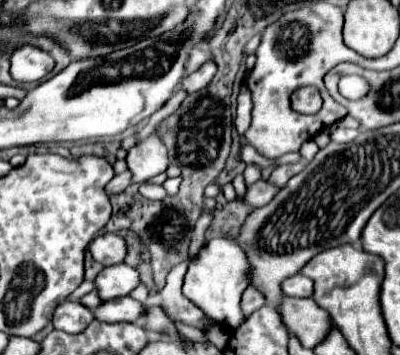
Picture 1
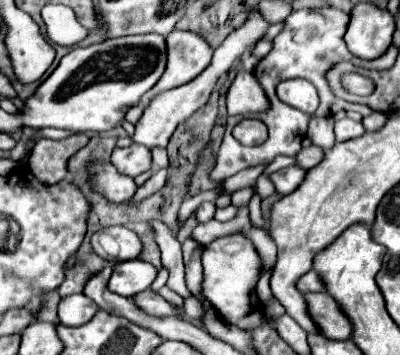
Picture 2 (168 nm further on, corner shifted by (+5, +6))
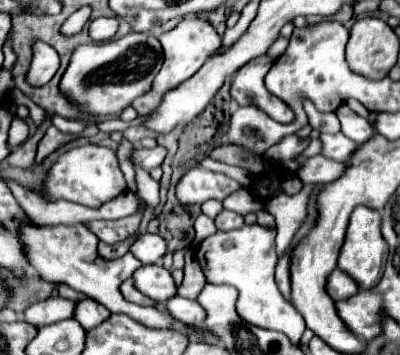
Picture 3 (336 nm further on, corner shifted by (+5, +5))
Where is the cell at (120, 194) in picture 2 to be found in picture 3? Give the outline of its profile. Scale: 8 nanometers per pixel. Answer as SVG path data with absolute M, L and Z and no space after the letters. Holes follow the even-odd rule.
M81 145L75 149L65 151L47 171L47 179L43 181L43 189L39 191L41 195L45 195L49 201L57 201L57 199L65 199L65 201L73 201L85 207L95 207L99 209L103 203L111 201L113 197L117 197L119 193L127 191L127 183L125 177L119 169L119 161L113 149L103 147L103 145Z

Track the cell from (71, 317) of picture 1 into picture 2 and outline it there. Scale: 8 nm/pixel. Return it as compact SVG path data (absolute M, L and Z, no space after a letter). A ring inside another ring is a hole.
M85 294L65 296L61 298L57 308L59 322L65 326L81 326L89 322L95 312L97 312L97 304L93 304L93 300L89 300Z

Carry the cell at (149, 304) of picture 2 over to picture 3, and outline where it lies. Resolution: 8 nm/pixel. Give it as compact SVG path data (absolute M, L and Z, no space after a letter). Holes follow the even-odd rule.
M173 297L173 301L165 301L165 307L175 319L179 319L183 323L189 323L189 325L203 325L205 323L207 313L197 301Z

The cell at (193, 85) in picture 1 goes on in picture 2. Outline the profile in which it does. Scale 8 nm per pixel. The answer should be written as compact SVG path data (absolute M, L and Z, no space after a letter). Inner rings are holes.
M173 30L171 34L167 34L167 52L167 70L161 76L161 80L141 98L137 106L129 108L129 112L125 114L125 120L129 120L131 124L135 124L141 118L143 108L147 108L157 94L183 86L197 78L209 66L213 54L213 50L201 36L181 30Z

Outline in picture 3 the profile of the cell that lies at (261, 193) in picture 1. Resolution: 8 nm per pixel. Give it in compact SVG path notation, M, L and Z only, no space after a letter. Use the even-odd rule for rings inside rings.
M317 155L317 157L311 157L305 161L305 165L297 171L297 177L303 183L323 185L323 183L331 183L337 177L341 177L345 173L345 169L347 169L345 163L329 159L325 155Z

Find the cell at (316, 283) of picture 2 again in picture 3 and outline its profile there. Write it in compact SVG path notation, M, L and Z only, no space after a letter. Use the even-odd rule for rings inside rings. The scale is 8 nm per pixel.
M335 269L329 277L329 295L335 301L343 301L347 297L353 297L359 291L359 285L353 277L349 277L345 271Z

